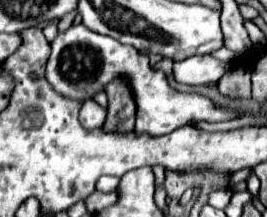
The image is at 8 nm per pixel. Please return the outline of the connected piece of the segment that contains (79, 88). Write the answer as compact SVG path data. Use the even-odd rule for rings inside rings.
M71 25L67 31L57 33L55 41L51 43L51 57L47 63L47 81L51 87L79 103L93 99L97 93L105 91L105 87L113 79L125 79L131 87L135 105L137 105L137 123L135 133L145 133L151 137L171 133L173 129L187 125L189 121L229 121L233 119L231 113L217 109L207 97L195 93L179 93L169 87L165 73L155 71L149 65L149 57L139 53L137 49L119 43L113 37L97 35L89 31L85 25Z

